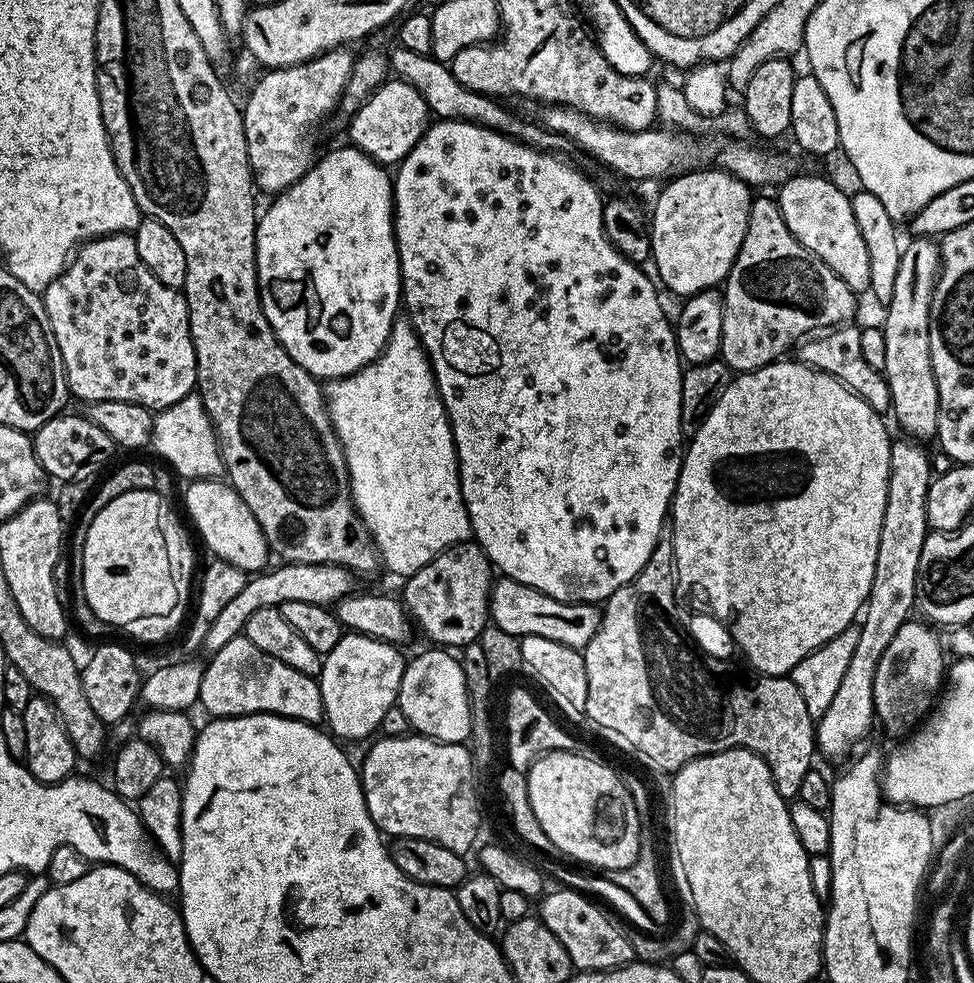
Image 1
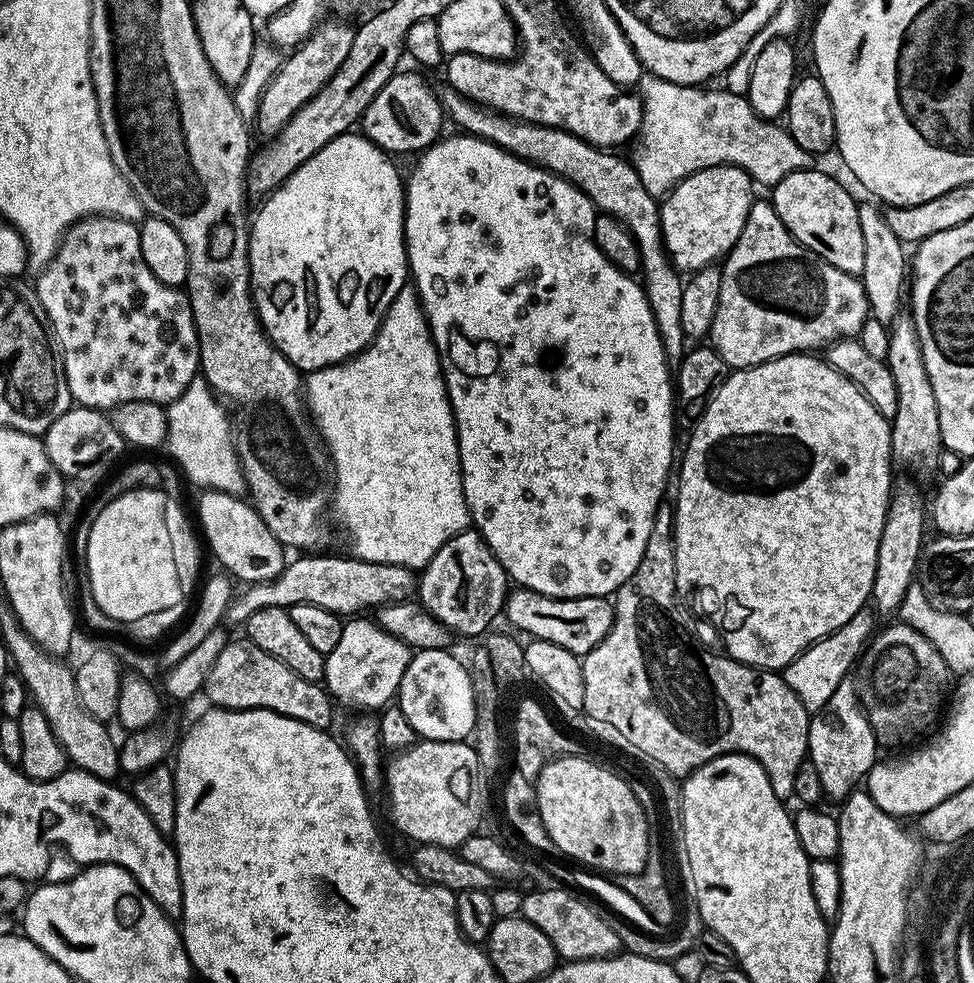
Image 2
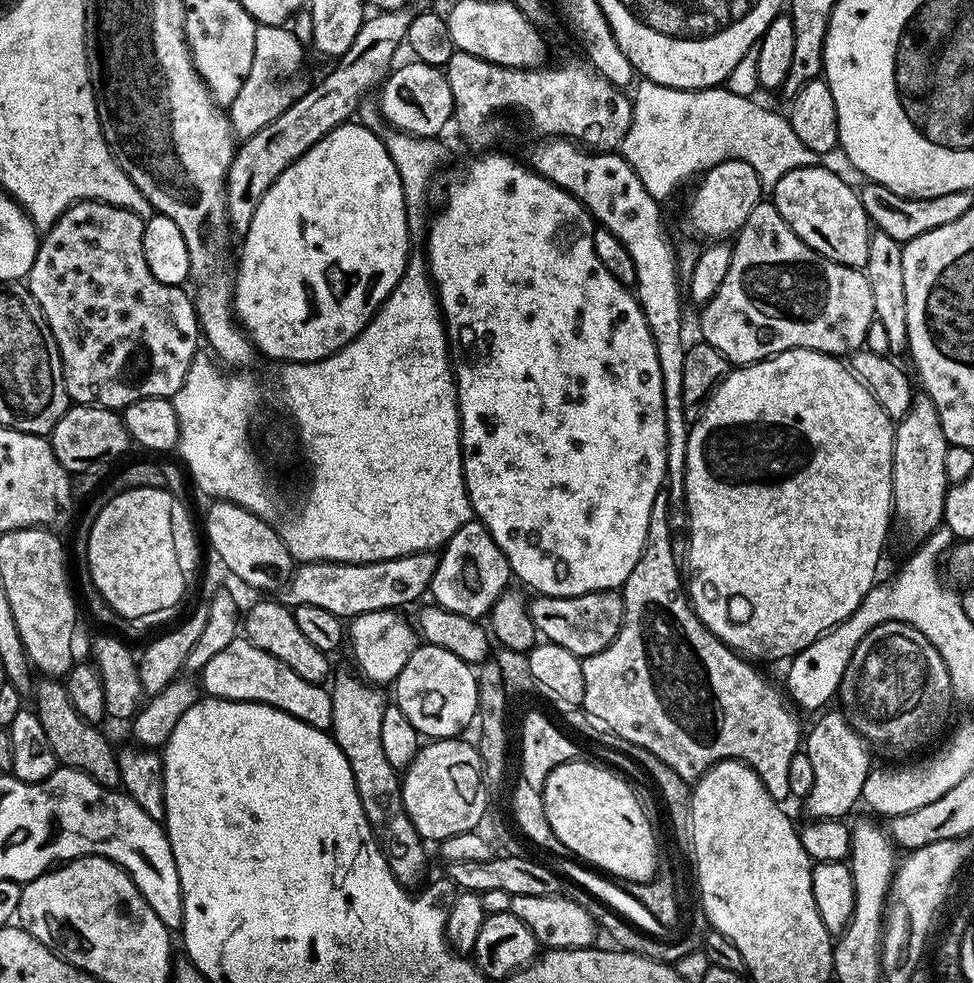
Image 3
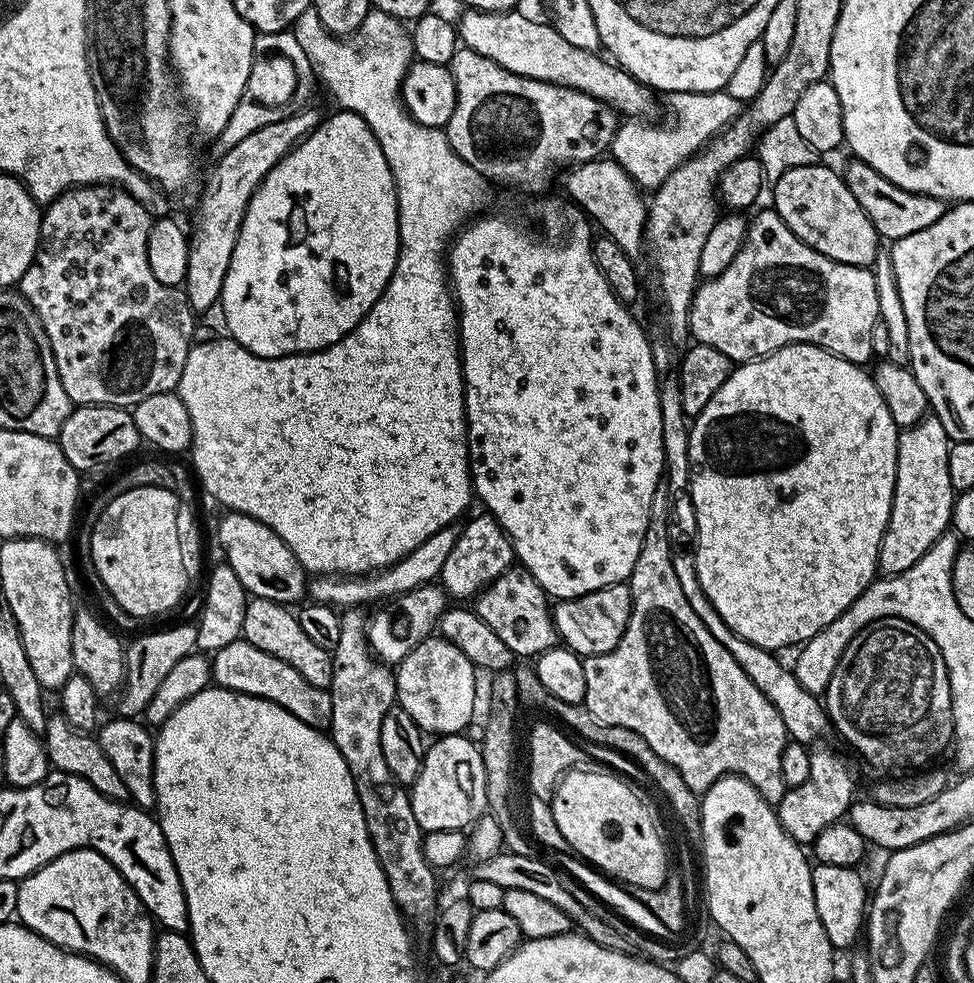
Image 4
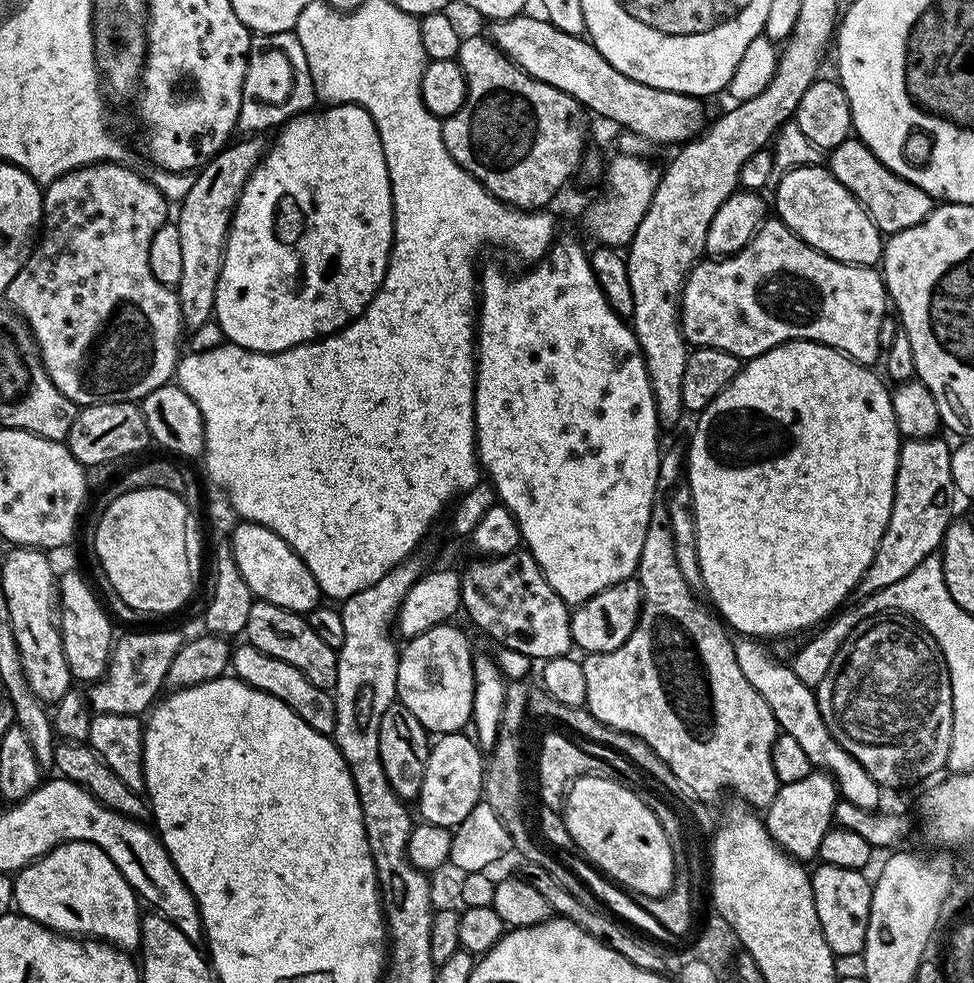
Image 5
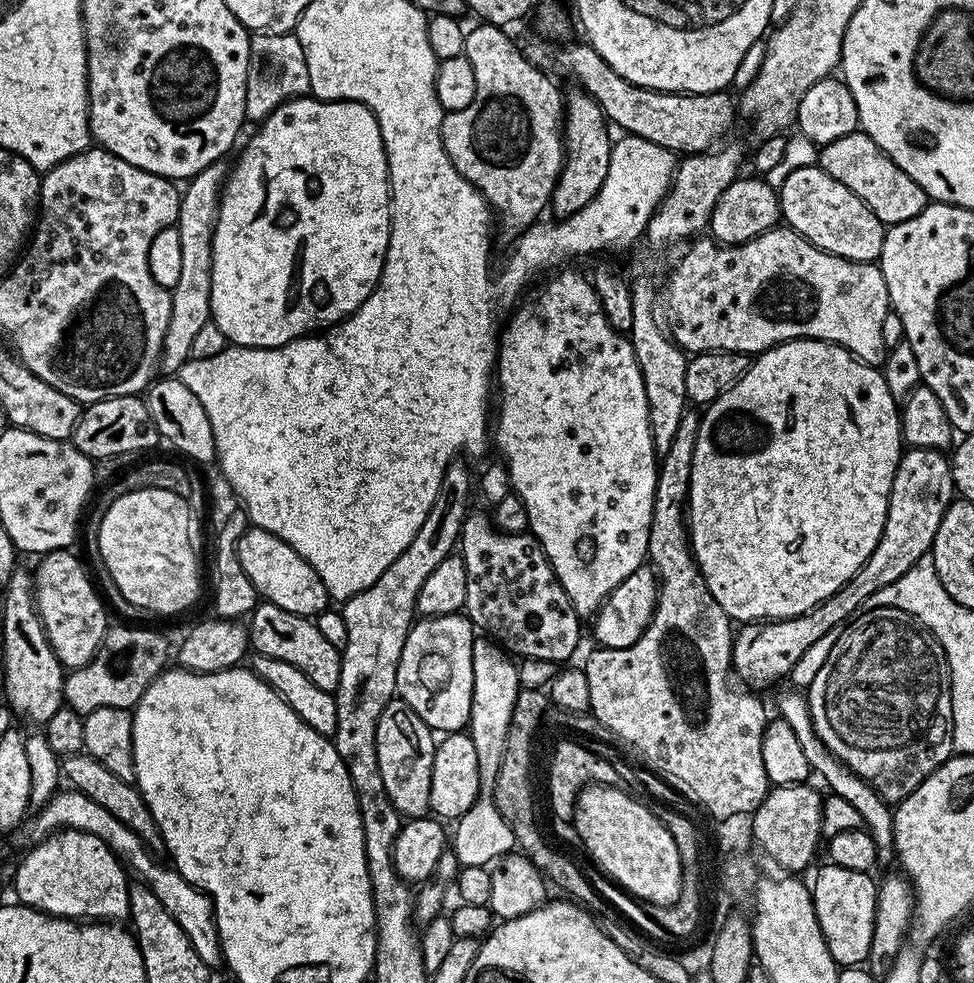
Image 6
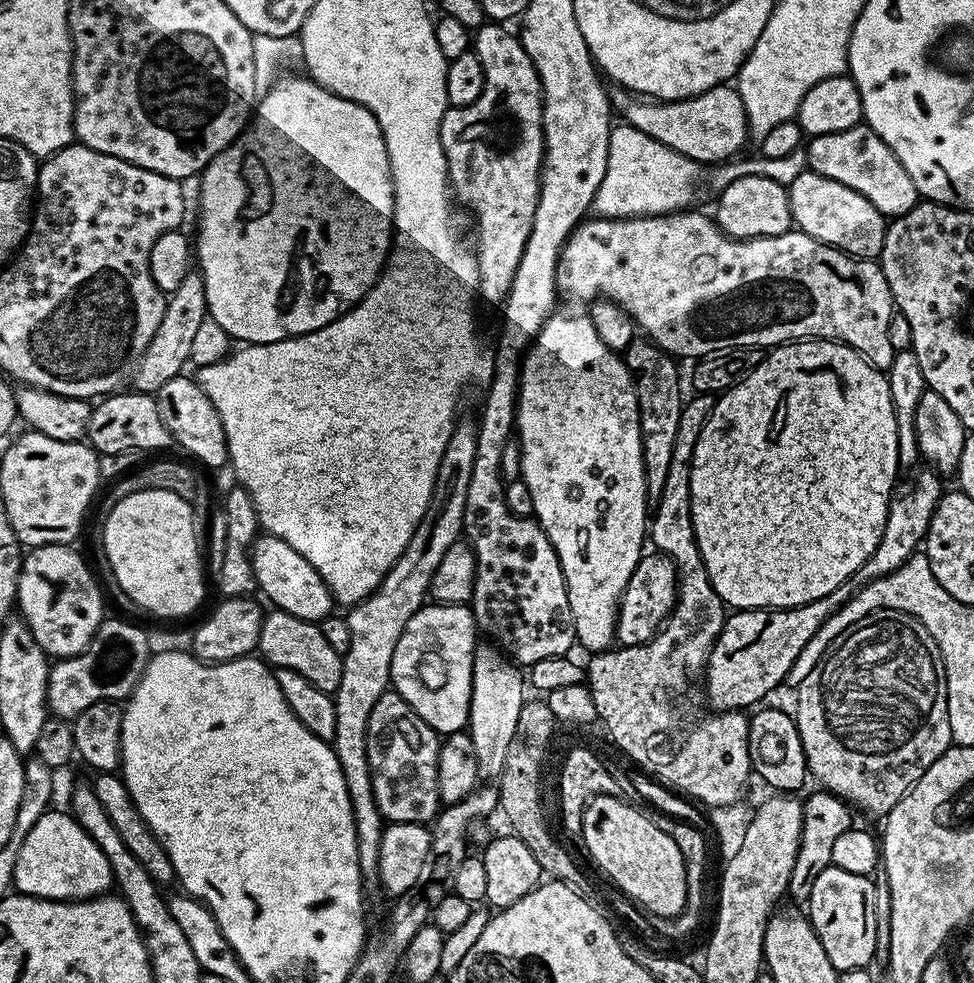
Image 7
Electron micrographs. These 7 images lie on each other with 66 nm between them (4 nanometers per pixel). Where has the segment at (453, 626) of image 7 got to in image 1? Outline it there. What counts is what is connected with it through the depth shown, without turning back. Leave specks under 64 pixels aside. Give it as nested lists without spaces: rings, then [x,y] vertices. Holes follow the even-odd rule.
[[[432,650],[424,652],[407,661],[404,665],[402,682],[400,683],[399,711],[403,712],[404,719],[409,725],[413,724],[417,733],[440,740],[443,744],[464,744],[472,734],[472,715],[468,705],[468,691],[466,678],[462,674],[459,659],[448,650]]]

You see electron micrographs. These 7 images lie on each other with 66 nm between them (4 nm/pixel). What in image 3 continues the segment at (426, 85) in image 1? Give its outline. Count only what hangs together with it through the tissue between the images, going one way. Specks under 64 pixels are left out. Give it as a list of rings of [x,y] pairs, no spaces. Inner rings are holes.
[[[565,137],[546,138],[537,144],[539,145],[534,147],[530,154],[529,167],[578,198],[593,219],[601,227],[610,230],[626,246],[634,261],[634,295],[643,310],[647,325],[650,326],[655,353],[658,354],[659,370],[662,371],[667,440],[667,518],[674,560],[676,564],[683,565],[688,556],[688,512],[684,498],[686,446],[690,426],[682,406],[682,371],[687,347],[685,340],[682,340],[684,300],[678,256],[664,236],[661,205],[659,201],[651,198],[646,186],[639,181],[638,174],[635,174],[630,164],[618,152],[593,152],[581,148],[575,141]]]

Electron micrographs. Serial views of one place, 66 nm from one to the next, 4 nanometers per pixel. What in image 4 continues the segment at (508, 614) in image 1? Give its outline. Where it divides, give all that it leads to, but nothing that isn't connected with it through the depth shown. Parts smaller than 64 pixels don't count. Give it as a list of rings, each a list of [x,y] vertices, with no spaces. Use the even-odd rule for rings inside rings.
[[[627,583],[611,584],[602,590],[587,592],[573,600],[559,601],[551,609],[556,634],[563,647],[569,648],[581,658],[614,650],[630,622],[631,613],[632,589]]]

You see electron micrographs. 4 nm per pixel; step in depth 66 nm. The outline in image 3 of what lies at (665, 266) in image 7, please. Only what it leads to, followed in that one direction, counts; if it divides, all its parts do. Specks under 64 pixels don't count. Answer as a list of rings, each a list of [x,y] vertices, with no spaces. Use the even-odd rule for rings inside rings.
[[[771,202],[758,203],[754,206],[754,210],[750,210],[750,218],[746,218],[746,222],[734,237],[730,270],[726,270],[726,278],[722,278],[722,286],[718,286],[718,294],[714,294],[714,298],[710,298],[710,302],[703,305],[699,312],[699,339],[705,344],[714,346],[714,350],[721,352],[729,362],[736,366],[754,364],[758,360],[766,360],[770,356],[777,356],[779,352],[785,352],[791,348],[809,348],[810,350],[825,352],[828,356],[847,357],[849,354],[858,352],[867,345],[868,331],[872,321],[876,319],[874,294],[870,290],[870,282],[865,278],[863,271],[834,262],[830,258],[818,254],[810,246],[806,246],[806,242],[802,242],[802,238],[798,238],[798,234],[794,234],[794,230],[790,230],[790,226],[778,214],[776,205]]]

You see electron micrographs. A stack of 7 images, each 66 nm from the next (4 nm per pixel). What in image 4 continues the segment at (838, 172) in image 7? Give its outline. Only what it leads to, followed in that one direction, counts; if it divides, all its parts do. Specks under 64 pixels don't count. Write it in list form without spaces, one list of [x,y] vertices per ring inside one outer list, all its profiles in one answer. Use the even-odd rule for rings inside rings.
[[[853,159],[851,163],[842,172],[846,186],[850,194],[858,198],[858,206],[866,210],[876,233],[885,241],[895,242],[898,238],[906,238],[906,234],[918,234],[918,230],[926,230],[926,226],[934,226],[934,222],[942,218],[946,210],[945,201],[936,196],[922,196],[918,192],[902,190],[902,186],[894,186],[890,178],[882,178],[882,174],[878,174],[878,170],[874,170],[866,162]]]

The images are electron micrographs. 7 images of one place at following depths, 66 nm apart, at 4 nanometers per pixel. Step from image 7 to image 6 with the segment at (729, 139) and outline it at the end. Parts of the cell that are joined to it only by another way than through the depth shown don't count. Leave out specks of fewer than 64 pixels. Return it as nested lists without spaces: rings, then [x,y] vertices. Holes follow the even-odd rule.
[[[543,38],[535,39],[528,45],[525,43],[522,48],[528,61],[538,68],[547,69],[548,63],[553,60],[562,75],[573,76],[580,83],[577,85],[592,96],[594,102],[598,102],[605,117],[611,123],[613,120],[621,128],[621,133],[646,138],[646,142],[654,142],[677,154],[706,152],[715,149],[725,139],[723,136],[731,130],[736,112],[738,116],[737,105],[728,97],[727,91],[691,94],[656,92],[652,88],[643,88],[634,82],[626,82],[626,78],[615,72],[587,42],[565,43],[560,46],[565,48],[558,49],[552,56],[553,45]]]

